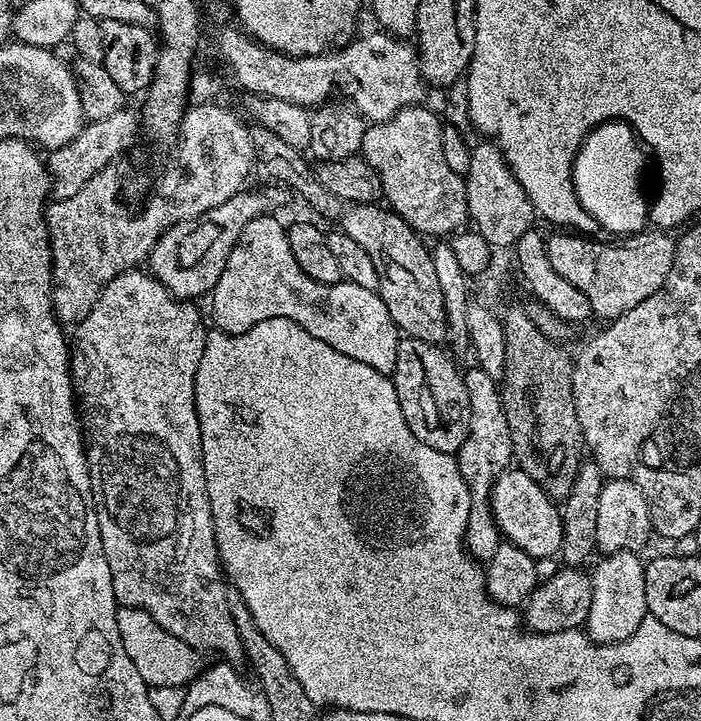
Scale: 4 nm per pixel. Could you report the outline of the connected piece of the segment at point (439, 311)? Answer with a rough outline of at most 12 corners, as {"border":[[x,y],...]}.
{"border":[[279,142],[280,180],[334,219],[380,271],[401,333],[443,345],[444,291],[429,245],[397,212],[348,204]]}

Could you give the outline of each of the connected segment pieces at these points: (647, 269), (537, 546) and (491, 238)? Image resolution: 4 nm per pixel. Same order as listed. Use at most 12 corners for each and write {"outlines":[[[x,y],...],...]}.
{"outlines":[[[548,236],[550,264],[617,320],[666,282],[676,240]],[[518,466],[492,487],[507,543],[533,560],[556,556],[563,518]],[[495,142],[471,145],[464,176],[471,227],[511,249],[532,203]]]}

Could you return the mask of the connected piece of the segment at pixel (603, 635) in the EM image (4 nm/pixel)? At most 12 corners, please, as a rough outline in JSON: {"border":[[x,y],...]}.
{"border":[[609,552],[591,569],[586,631],[622,642],[649,616],[645,561]]}

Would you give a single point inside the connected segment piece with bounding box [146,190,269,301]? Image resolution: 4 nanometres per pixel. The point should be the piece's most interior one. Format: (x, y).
(188, 259)

